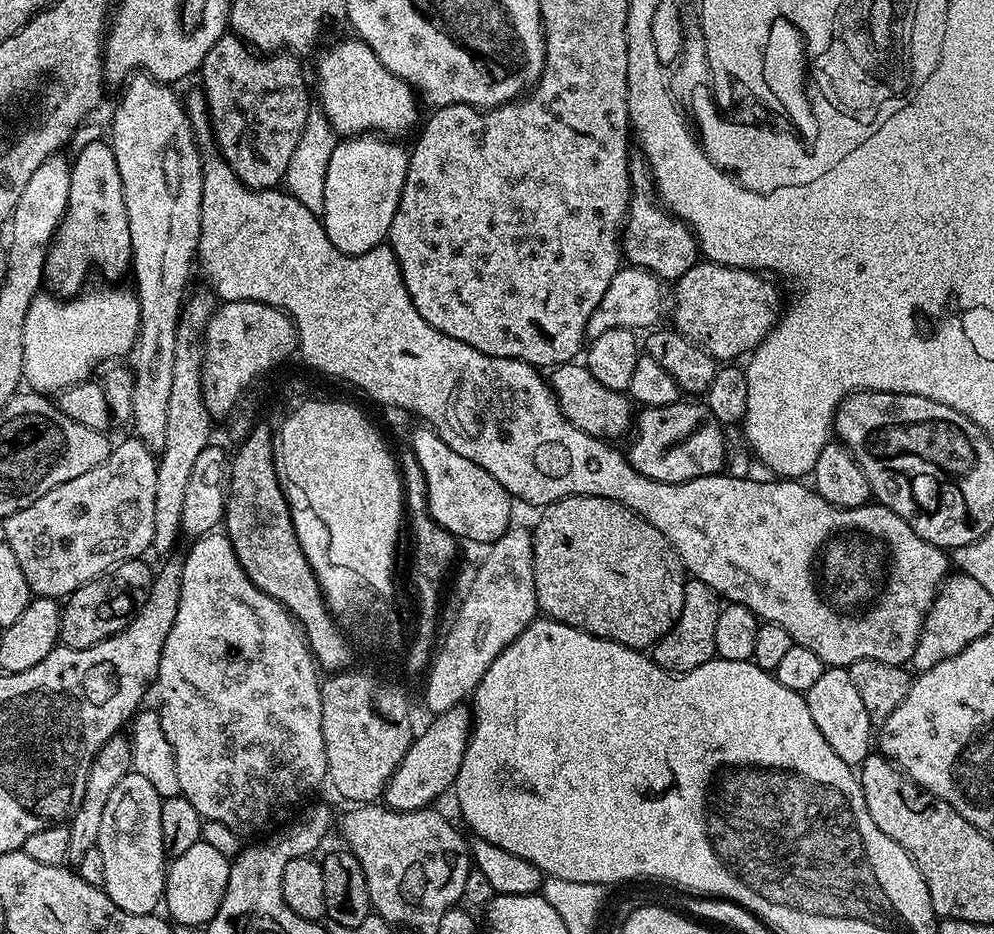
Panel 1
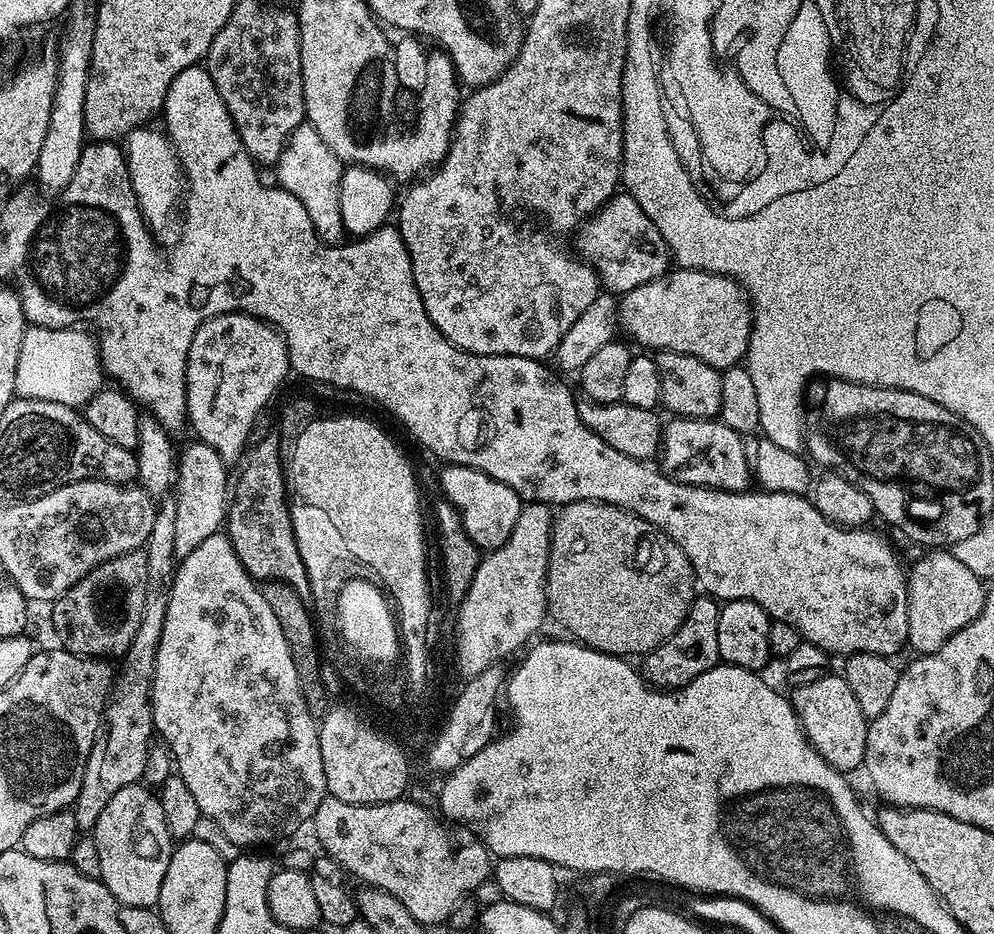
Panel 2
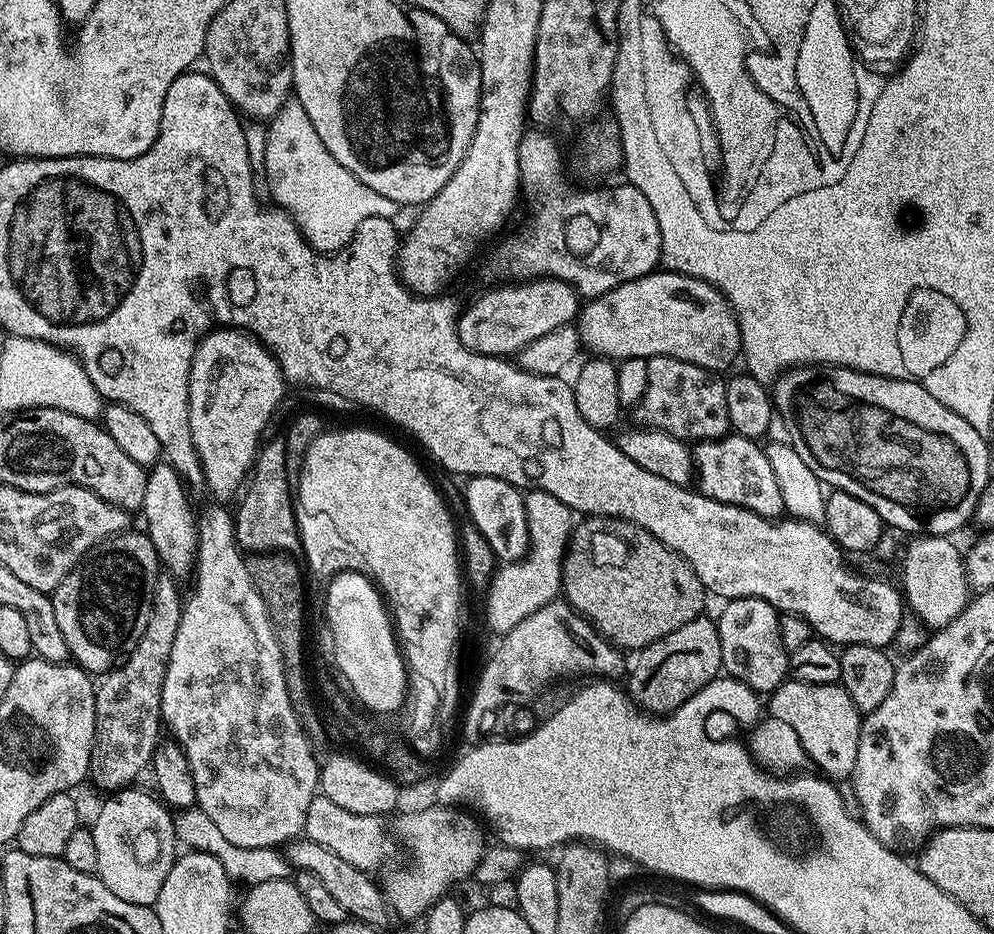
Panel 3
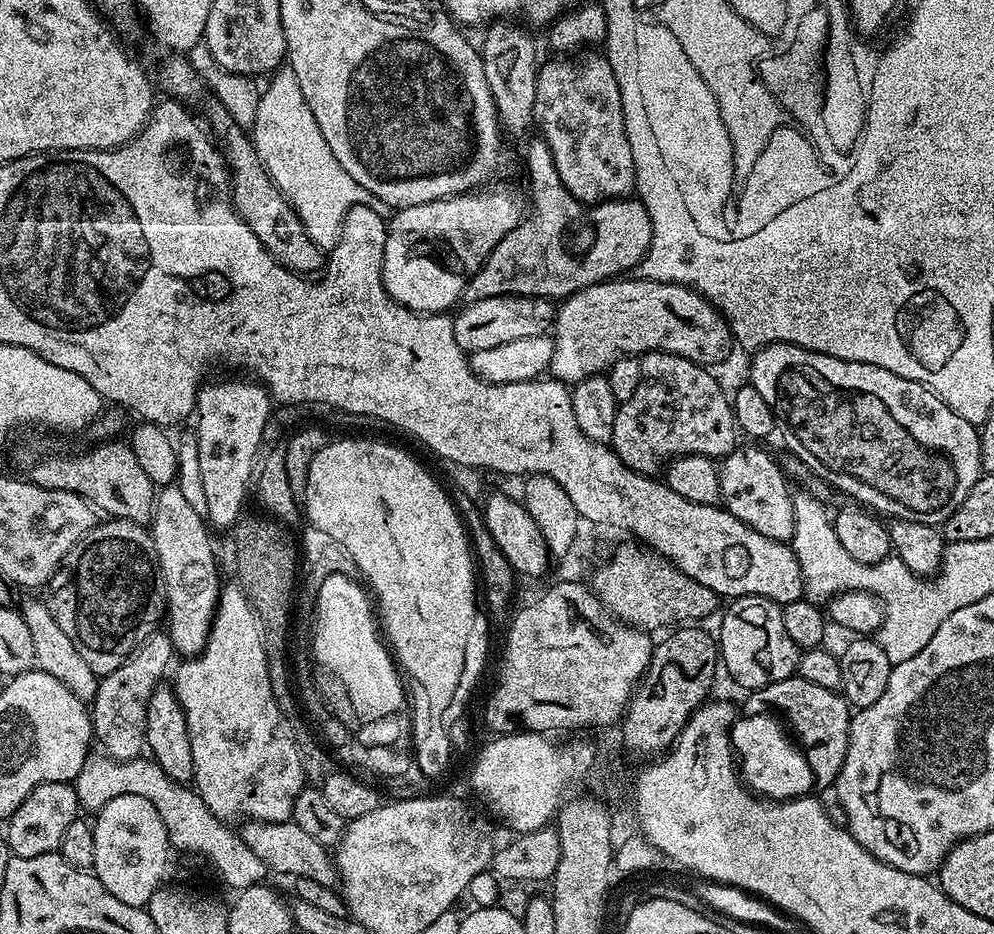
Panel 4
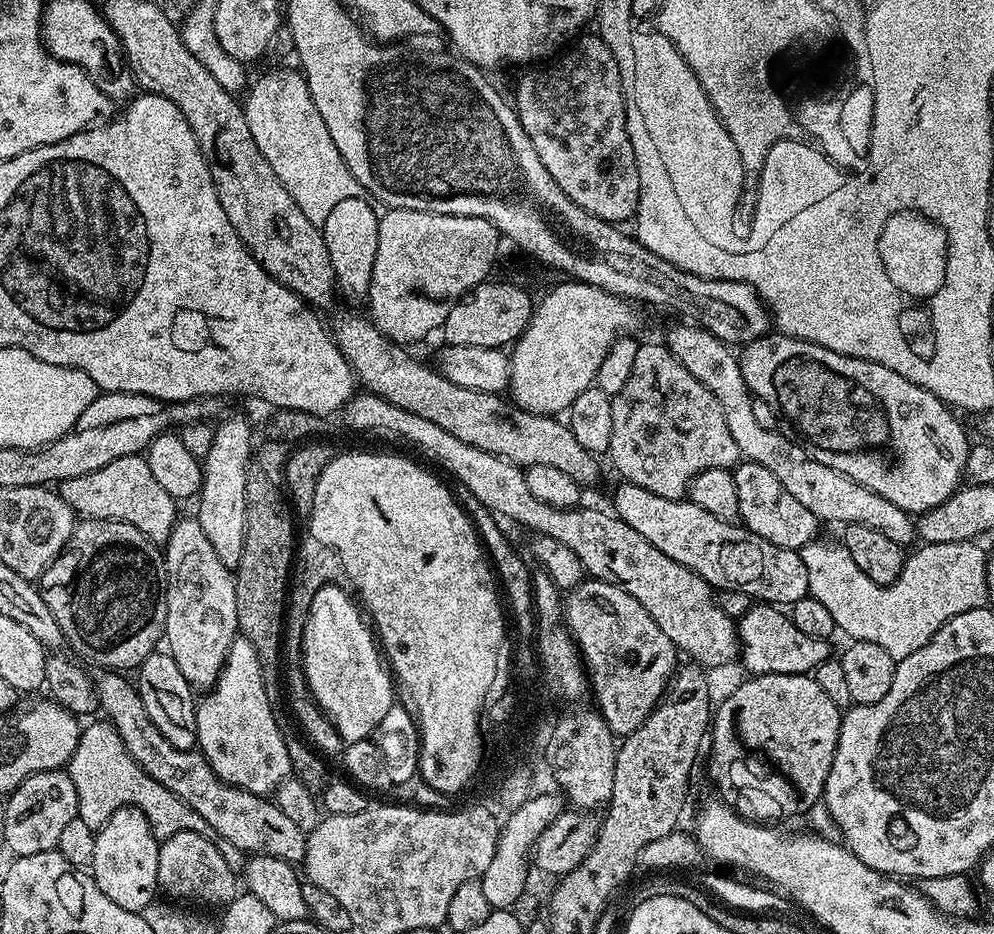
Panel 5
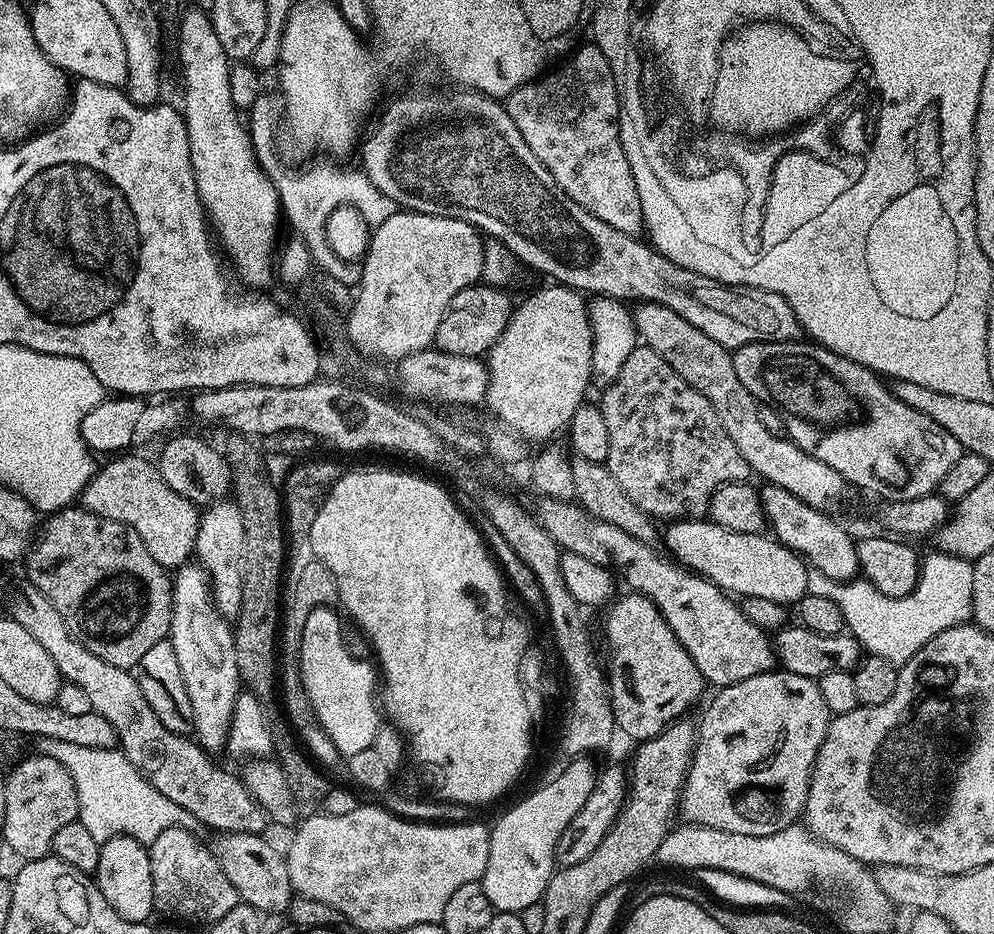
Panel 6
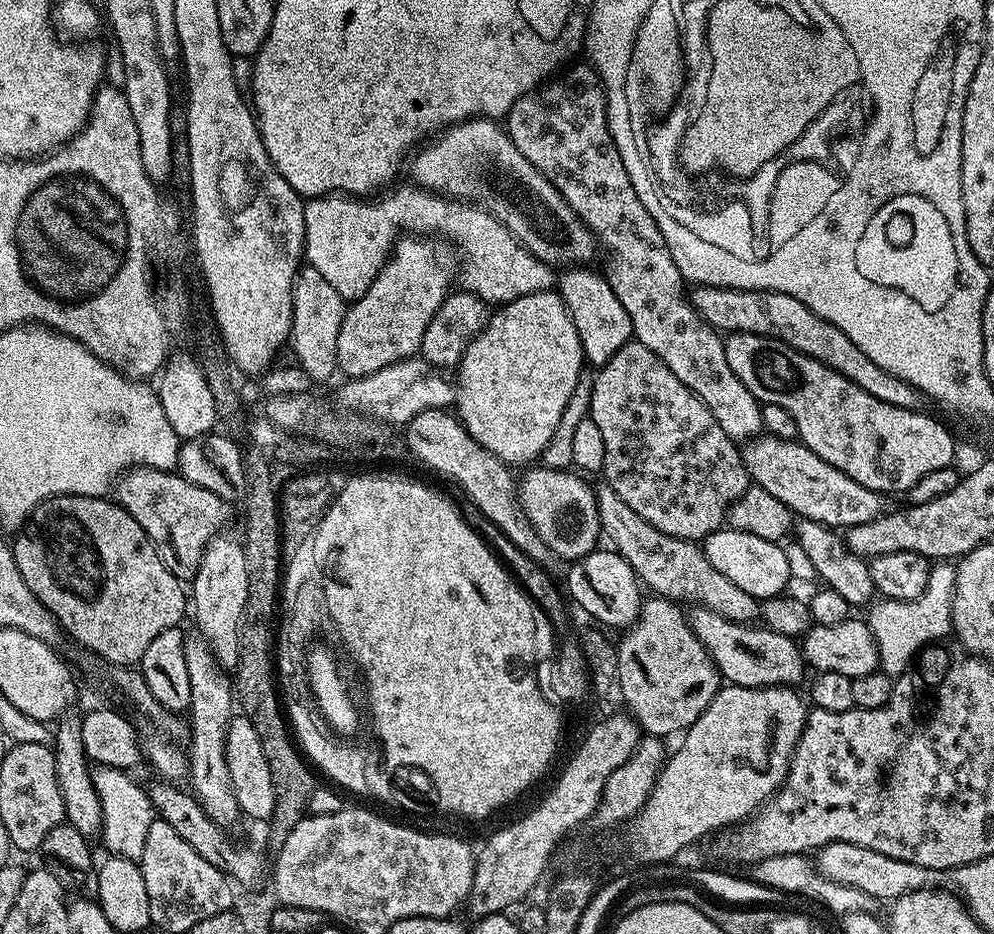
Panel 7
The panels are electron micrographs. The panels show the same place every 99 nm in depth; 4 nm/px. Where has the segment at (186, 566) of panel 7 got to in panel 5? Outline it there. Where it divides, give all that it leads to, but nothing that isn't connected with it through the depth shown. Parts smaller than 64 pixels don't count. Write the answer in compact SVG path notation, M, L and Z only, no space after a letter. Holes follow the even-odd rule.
M140 454L114 458L114 462L90 474L61 480L58 491L60 497L76 511L77 517L90 520L121 520L142 530L148 541L157 546L167 544L178 519L178 501L166 494L166 490L162 490L158 482L154 482L154 474L147 459Z

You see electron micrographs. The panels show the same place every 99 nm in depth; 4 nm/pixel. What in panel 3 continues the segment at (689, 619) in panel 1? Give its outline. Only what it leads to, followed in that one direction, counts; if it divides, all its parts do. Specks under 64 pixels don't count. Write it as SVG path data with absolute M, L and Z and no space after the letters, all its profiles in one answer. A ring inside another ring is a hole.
M701 614L686 622L686 626L678 626L678 630L666 634L666 638L635 653L636 661L633 664L631 661L627 673L626 691L639 708L653 714L673 712L682 706L682 702L698 694L702 686L721 675L724 667L722 642L716 626L717 621L713 617L711 620L708 614Z

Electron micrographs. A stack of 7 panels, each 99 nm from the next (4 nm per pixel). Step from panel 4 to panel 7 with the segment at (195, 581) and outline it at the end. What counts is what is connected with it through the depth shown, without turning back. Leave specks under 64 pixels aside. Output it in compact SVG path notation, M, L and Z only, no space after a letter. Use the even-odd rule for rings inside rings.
M199 634L189 635L184 642L186 650L186 670L190 673L190 703L188 712L192 716L190 720L190 736L192 732L192 745L187 745L188 773L190 779L190 791L195 796L196 801L202 806L202 810L215 824L221 828L231 829L231 824L236 824L242 820L242 813L238 806L238 798L232 789L230 782L230 766L226 766L226 738L228 737L228 723L234 715L234 684L229 673L220 667L212 648L205 642L203 636Z

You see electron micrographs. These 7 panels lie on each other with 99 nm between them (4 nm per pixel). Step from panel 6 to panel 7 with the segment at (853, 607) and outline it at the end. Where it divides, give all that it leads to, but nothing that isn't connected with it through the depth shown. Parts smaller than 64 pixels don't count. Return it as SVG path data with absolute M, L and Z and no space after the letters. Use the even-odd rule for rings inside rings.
M936 562L930 570L930 582L926 582L926 590L918 598L913 600L886 600L881 599L873 603L867 609L866 623L876 639L876 645L880 651L879 671L893 678L907 672L910 665L915 661L920 649L929 647L943 641L944 635L952 632L952 599L954 598L954 586L956 585L956 570L951 563Z

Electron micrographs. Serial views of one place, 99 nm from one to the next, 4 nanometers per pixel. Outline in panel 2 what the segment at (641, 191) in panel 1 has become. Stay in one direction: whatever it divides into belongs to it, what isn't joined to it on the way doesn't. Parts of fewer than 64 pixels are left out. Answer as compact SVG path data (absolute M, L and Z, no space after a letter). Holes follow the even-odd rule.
M627 194L612 196L599 212L589 216L574 233L574 251L591 264L600 283L613 294L623 294L663 276L670 268L670 253L658 226L650 222L638 202Z

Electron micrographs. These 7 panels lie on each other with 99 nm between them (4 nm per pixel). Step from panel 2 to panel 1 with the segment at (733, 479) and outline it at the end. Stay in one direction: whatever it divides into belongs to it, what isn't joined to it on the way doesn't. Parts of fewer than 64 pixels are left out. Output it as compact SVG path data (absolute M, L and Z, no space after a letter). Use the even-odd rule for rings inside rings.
M677 402L670 406L644 408L635 417L634 431L631 433L632 445L626 448L629 464L646 474L667 484L681 484L694 478L715 476L723 473L724 468L724 432L725 429L710 414L707 403L684 404Z

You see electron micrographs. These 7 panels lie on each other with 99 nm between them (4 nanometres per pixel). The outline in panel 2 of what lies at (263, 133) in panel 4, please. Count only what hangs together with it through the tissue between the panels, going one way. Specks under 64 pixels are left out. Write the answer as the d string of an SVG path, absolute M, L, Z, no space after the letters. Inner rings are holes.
M307 122L299 124L290 134L286 146L280 155L280 161L274 166L279 187L285 188L298 202L302 202L306 214L310 214L310 222L316 233L325 242L340 242L345 239L346 233L342 222L340 209L340 179L344 173L342 162L318 138L318 130Z

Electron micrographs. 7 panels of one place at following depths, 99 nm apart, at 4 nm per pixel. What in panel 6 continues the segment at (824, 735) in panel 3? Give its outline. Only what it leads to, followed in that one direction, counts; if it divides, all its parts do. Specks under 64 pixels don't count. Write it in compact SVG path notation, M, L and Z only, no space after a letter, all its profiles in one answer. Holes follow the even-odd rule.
M773 670L754 674L754 678L746 678L742 682L734 682L715 694L717 696L709 702L704 717L698 720L696 747L692 750L692 761L684 779L684 787L680 790L679 815L684 815L683 819L689 824L716 827L736 834L762 835L766 832L763 814L756 812L748 816L743 804L748 800L744 793L747 788L765 788L776 803L772 808L773 831L797 823L796 814L801 813L808 798L812 766L830 719L816 680L811 676Z

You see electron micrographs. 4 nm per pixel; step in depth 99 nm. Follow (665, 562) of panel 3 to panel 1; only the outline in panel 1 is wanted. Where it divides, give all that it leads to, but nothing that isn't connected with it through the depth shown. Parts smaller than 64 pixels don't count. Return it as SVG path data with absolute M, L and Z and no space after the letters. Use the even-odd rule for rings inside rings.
M567 496L561 500L555 500L553 504L543 505L540 517L536 520L536 528L531 529L532 545L534 546L534 590L536 591L537 609L547 619L557 620L566 626L580 628L591 636L597 636L603 640L613 640L627 648L648 650L655 646L663 636L674 626L674 622L682 614L682 598L684 597L684 585L686 573L684 563L678 558L676 549L672 543L662 535L650 522L646 522L634 510L630 510L625 504L617 500L602 498L601 496Z

